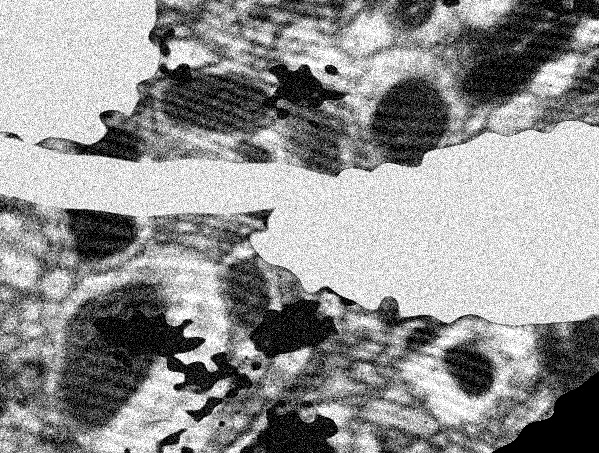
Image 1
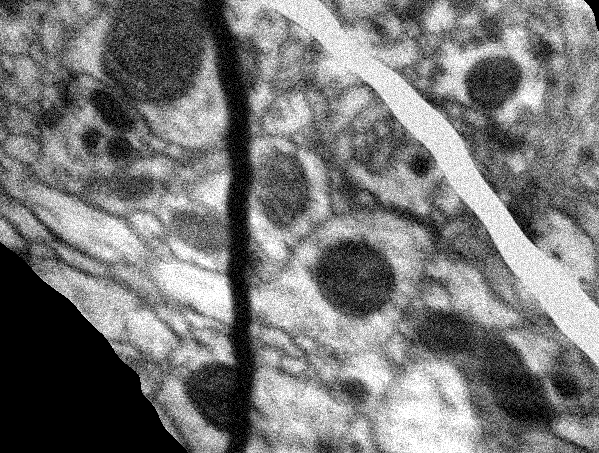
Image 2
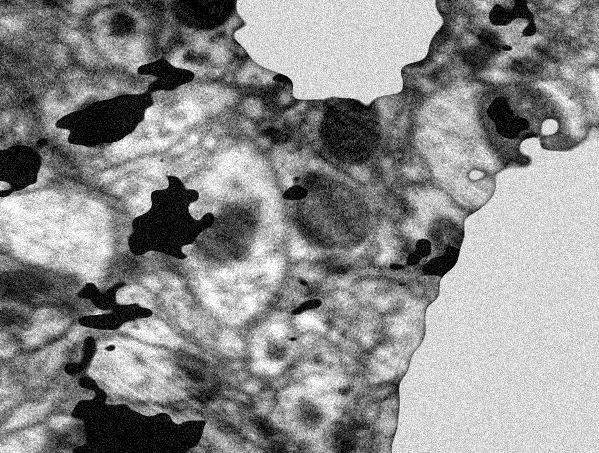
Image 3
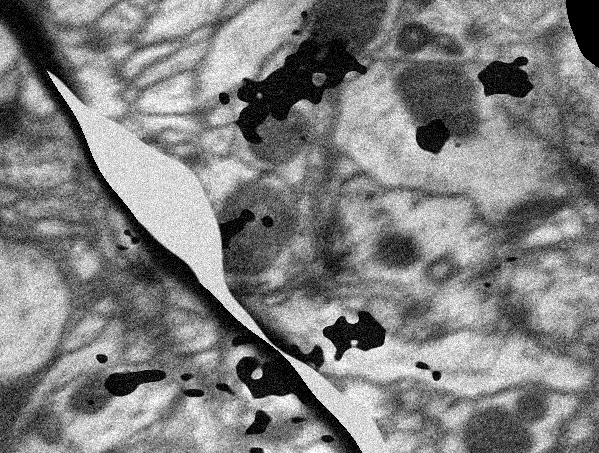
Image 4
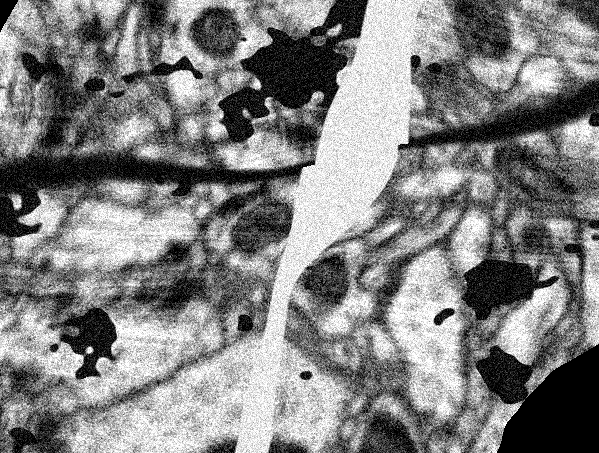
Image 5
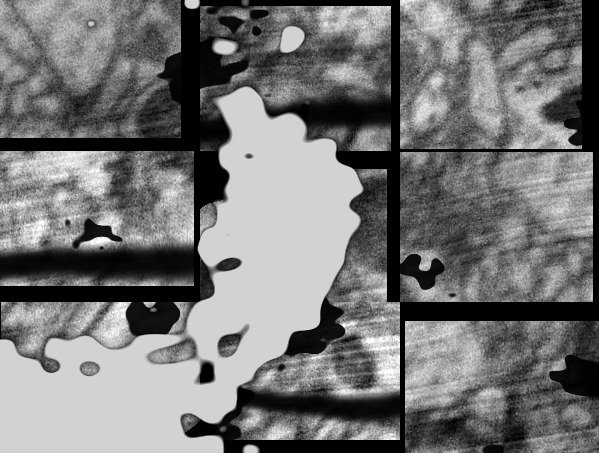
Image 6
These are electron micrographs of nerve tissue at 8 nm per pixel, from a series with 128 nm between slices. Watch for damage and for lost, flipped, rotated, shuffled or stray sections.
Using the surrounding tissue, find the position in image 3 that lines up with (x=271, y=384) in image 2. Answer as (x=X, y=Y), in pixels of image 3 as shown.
(x=176, y=98)

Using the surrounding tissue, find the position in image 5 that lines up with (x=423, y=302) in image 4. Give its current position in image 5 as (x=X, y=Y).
(x=58, y=313)

